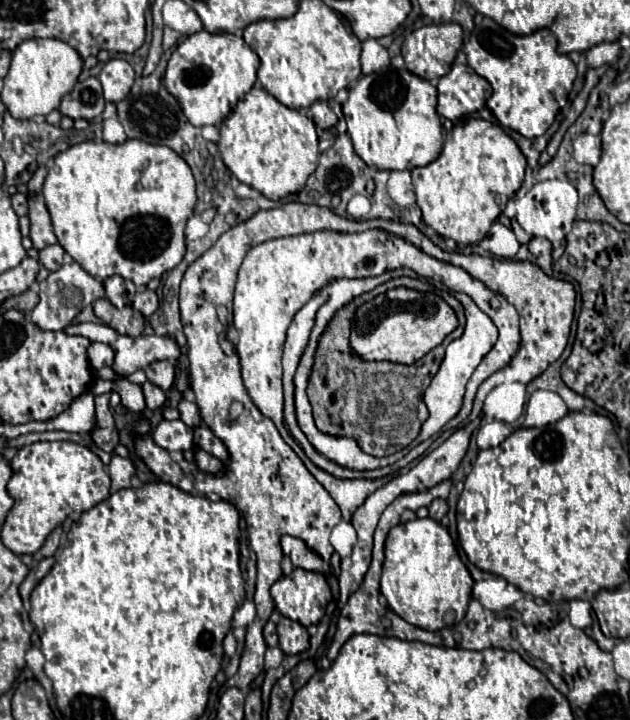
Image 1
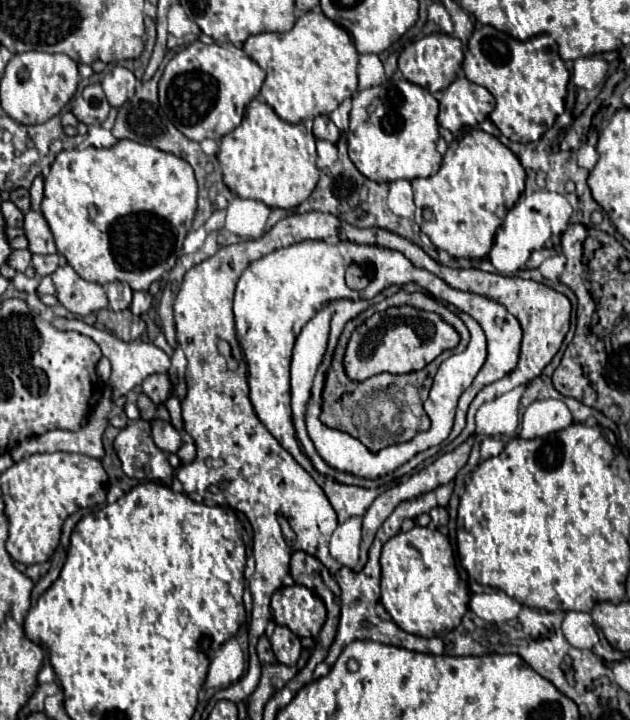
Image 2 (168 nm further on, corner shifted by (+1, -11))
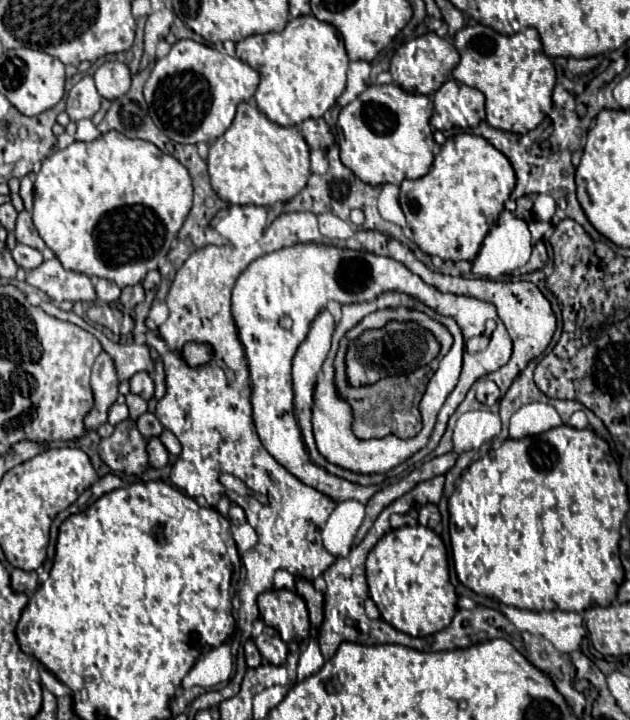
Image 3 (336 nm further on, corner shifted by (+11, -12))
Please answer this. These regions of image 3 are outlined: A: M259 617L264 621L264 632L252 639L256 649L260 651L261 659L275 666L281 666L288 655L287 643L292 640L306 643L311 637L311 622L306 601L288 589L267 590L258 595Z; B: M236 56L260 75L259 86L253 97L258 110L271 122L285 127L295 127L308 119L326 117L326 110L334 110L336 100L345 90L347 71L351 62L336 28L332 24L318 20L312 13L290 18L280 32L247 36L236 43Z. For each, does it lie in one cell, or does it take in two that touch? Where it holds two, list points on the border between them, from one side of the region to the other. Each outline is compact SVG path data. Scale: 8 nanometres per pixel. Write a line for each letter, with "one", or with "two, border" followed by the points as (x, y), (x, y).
A: two, border (265, 625), (273, 627), (279, 634), (279, 637), (286, 643)
B: one

